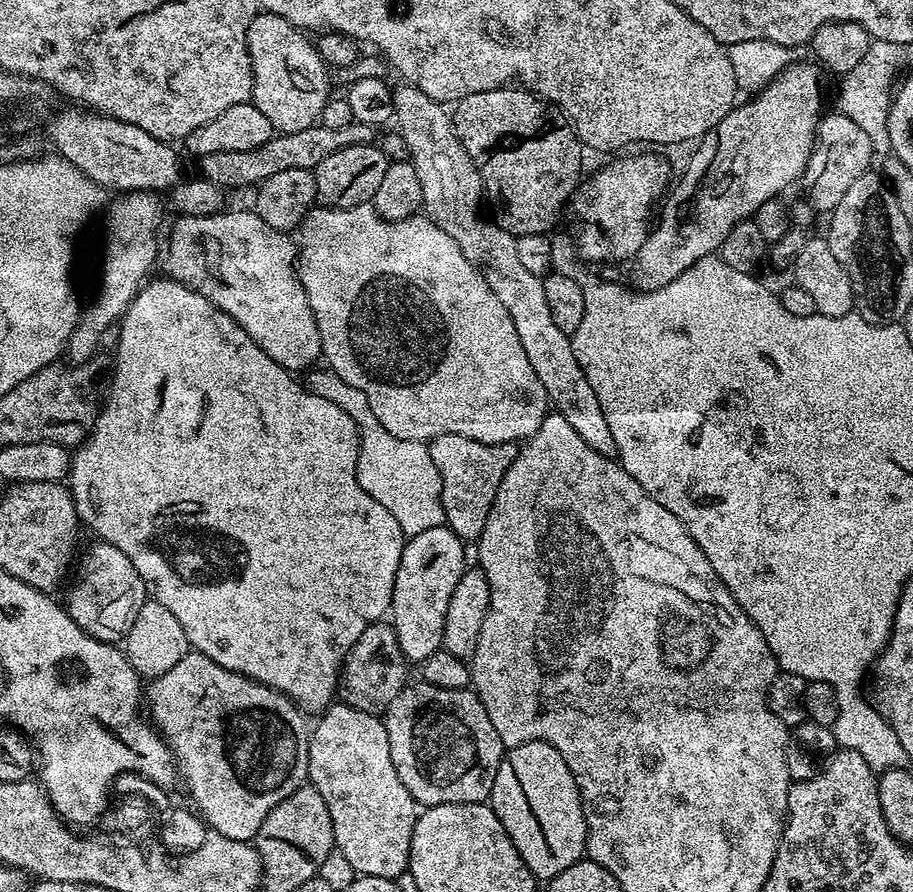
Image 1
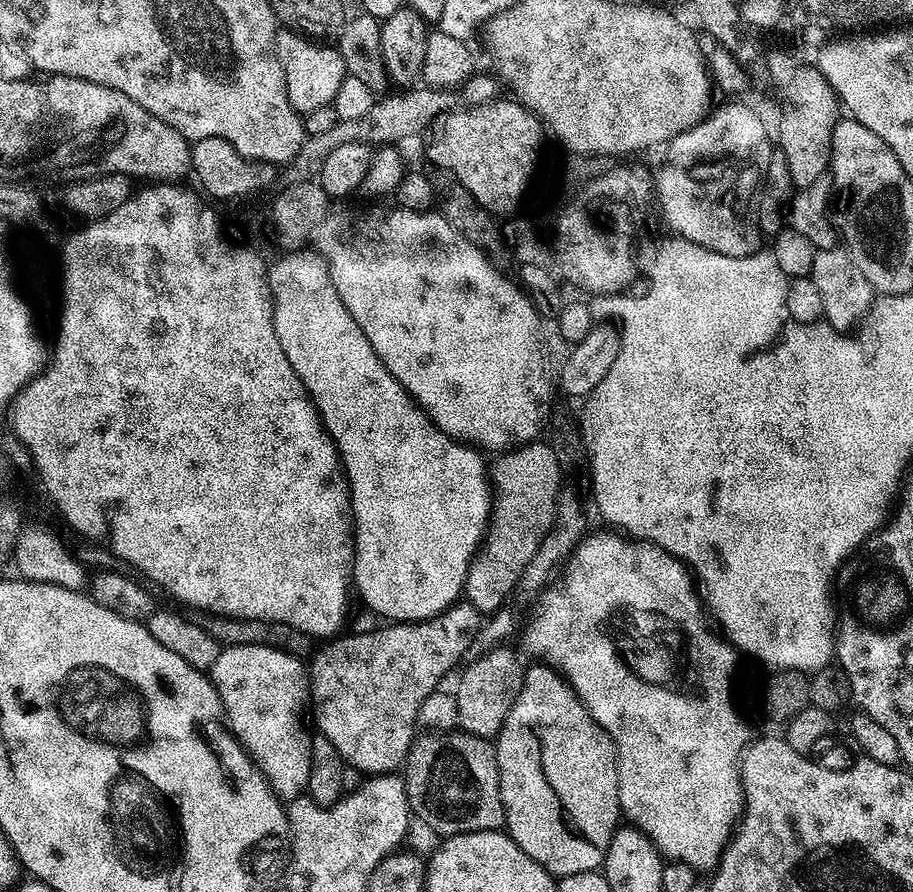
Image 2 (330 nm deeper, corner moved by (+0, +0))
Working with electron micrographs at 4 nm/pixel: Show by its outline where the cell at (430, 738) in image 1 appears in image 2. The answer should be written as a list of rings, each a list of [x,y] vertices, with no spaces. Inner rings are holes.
[[[453,730],[451,732],[430,732],[425,731],[423,734],[417,735],[412,741],[412,747],[408,749],[408,758],[402,765],[402,779],[404,781],[404,789],[408,795],[408,807],[411,815],[416,816],[429,828],[432,832],[437,832],[437,837],[447,838],[457,836],[463,832],[477,832],[478,830],[497,830],[505,827],[504,822],[504,803],[500,797],[500,771],[498,770],[498,762],[496,761],[496,746],[491,739],[483,736],[475,736],[463,730]]]

